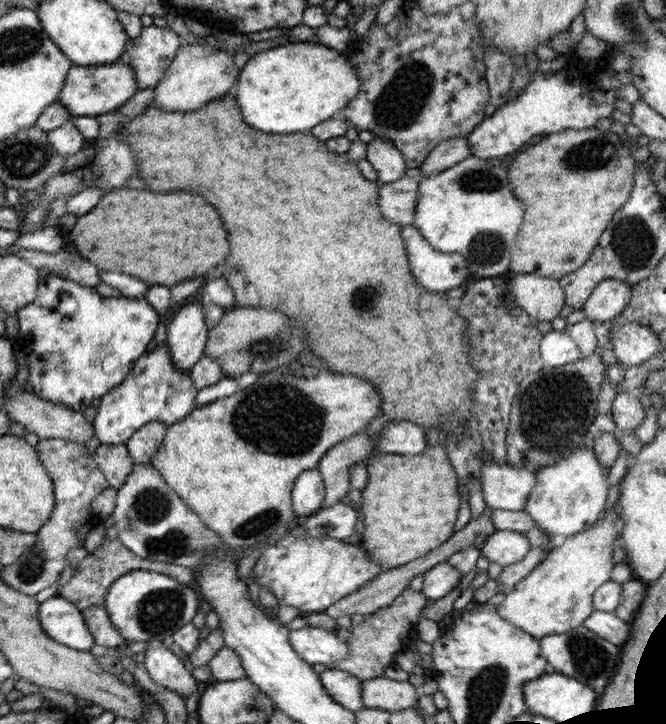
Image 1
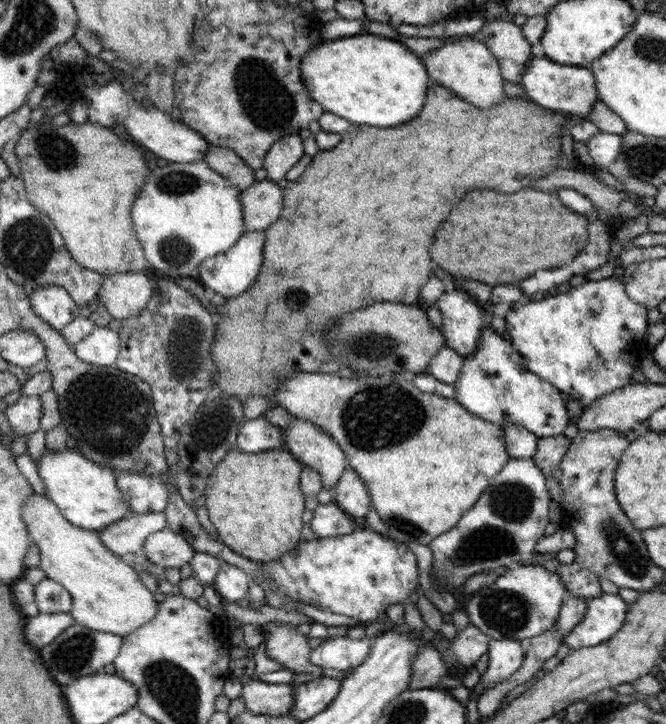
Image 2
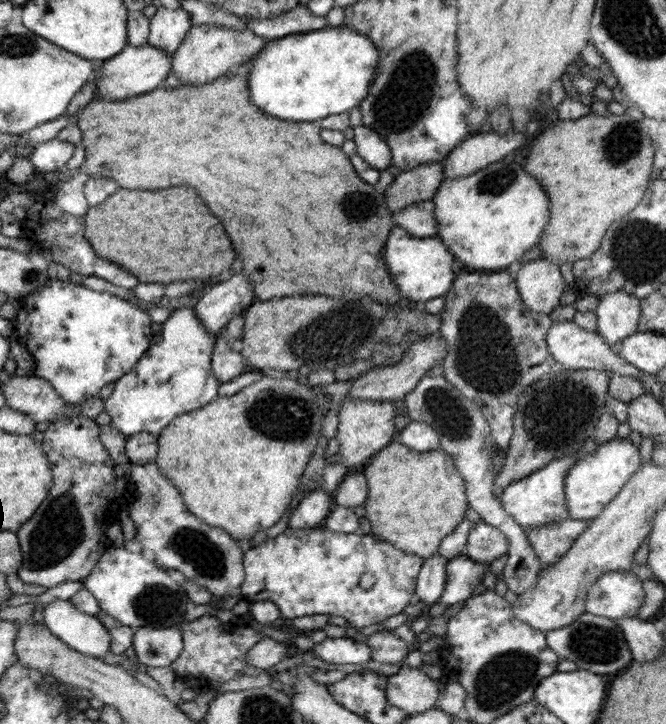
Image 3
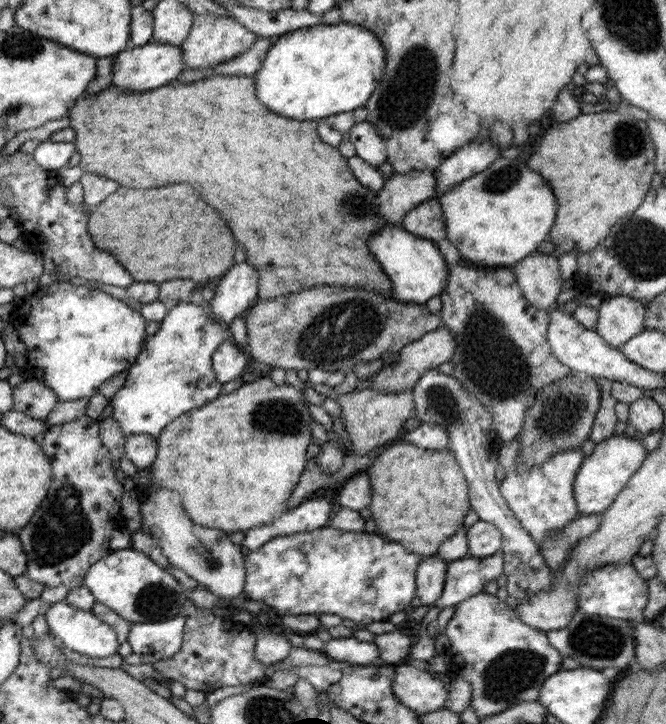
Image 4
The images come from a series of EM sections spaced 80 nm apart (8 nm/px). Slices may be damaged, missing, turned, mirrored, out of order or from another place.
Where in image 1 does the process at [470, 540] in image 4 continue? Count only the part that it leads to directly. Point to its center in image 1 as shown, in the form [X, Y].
[503, 547]

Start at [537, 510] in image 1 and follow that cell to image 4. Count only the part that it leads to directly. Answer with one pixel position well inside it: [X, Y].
[603, 476]

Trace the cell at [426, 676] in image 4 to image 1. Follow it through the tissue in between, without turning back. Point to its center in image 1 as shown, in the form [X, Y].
[385, 694]

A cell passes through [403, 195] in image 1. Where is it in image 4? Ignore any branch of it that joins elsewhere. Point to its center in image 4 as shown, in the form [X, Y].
[427, 221]

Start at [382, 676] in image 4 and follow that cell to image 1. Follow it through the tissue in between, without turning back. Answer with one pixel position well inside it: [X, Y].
[346, 688]

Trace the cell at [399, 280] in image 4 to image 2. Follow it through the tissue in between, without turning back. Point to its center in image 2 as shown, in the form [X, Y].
[229, 274]

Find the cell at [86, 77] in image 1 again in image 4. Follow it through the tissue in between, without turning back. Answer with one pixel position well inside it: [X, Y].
[155, 65]

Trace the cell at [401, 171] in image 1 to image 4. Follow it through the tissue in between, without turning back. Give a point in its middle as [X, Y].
[371, 147]

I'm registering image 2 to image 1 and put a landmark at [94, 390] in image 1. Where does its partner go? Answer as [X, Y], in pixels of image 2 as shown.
[569, 386]

